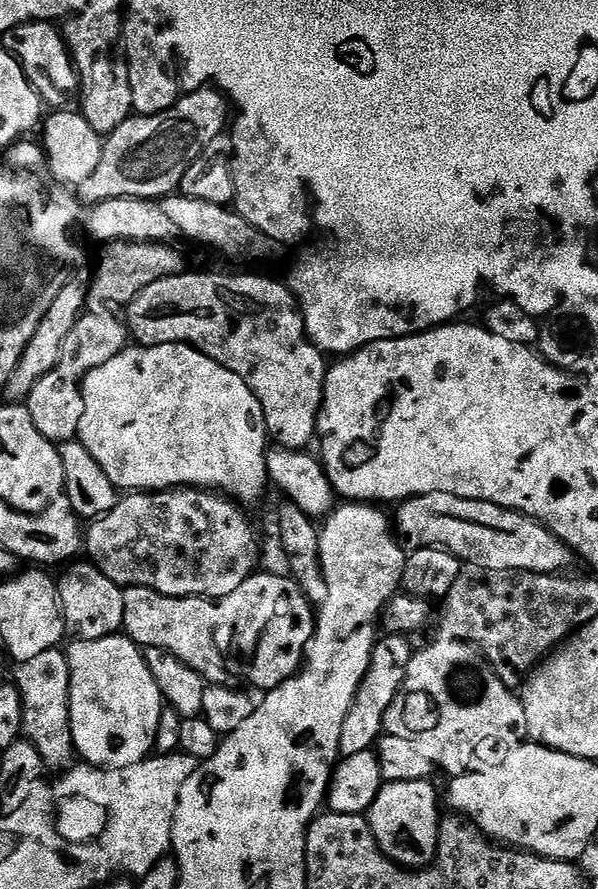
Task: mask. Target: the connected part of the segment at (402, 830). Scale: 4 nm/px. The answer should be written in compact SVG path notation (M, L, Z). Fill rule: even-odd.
M431 779L414 782L386 782L378 790L378 798L369 806L366 813L368 825L372 827L374 838L381 850L399 868L419 870L427 868L436 858L440 845L440 821L442 796L436 793Z

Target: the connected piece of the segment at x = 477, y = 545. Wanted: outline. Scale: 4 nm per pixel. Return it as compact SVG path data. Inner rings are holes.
M439 492L413 496L396 510L394 528L409 549L442 548L473 568L560 574L574 561L572 549L543 524L497 504Z

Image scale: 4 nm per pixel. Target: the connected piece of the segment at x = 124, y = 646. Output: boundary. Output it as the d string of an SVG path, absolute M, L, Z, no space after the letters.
M126 634L107 636L106 638L94 638L93 640L73 639L72 645L66 648L68 665L70 666L70 726L74 734L74 746L76 747L79 759L83 763L91 764L94 768L122 769L126 766L134 766L138 762L149 759L156 747L156 735L158 734L158 722L160 715L164 713L164 697L158 690L158 682L154 682L154 674L150 674L150 666L146 666L144 653L139 644L136 644Z

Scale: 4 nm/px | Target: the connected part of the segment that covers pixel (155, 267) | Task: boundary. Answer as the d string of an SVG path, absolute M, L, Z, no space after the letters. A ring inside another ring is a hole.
M112 242L107 245L104 257L100 260L100 269L96 272L96 277L92 280L92 288L87 289L86 300L92 306L112 306L108 304L121 304L127 306L132 299L143 290L150 286L150 282L158 282L167 276L174 276L185 267L184 260L168 244L129 244L127 242Z

